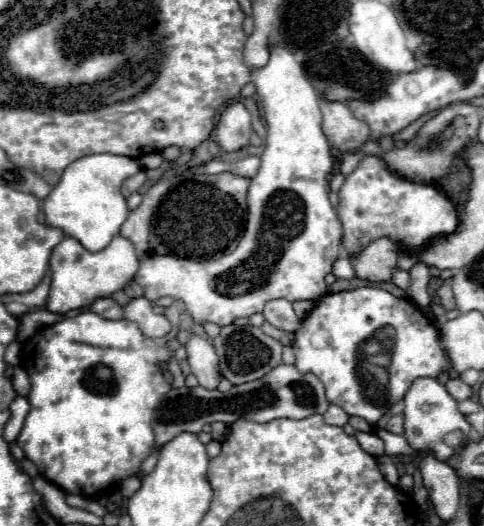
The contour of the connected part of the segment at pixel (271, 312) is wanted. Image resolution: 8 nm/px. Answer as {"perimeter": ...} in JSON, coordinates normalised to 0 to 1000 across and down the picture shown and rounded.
{"perimeter":[[[562,570],[545,582],[545,605],[566,616],[570,624],[583,624],[591,631],[612,631],[620,624],[620,605],[607,597],[603,578],[595,570]]]}

